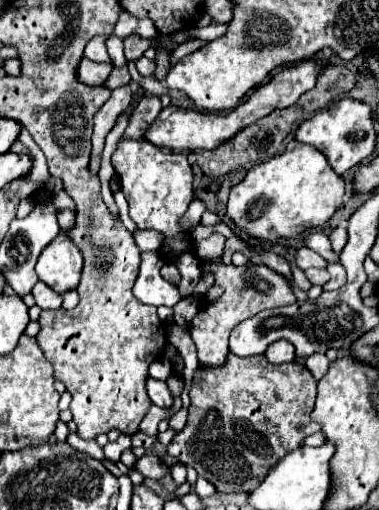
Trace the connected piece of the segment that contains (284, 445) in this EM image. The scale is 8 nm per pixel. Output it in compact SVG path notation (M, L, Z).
M230 353L224 367L214 367L214 369L198 367L196 377L194 377L194 381L192 381L192 389L190 389L190 401L192 401L192 403L190 403L188 423L186 423L186 427L168 443L166 451L168 451L168 455L174 455L174 457L176 457L178 461L182 461L184 465L194 467L194 469L198 471L198 475L204 477L204 479L208 479L208 481L216 487L216 491L220 491L220 493L252 493L252 491L266 479L266 475L268 475L268 471L270 471L272 465L276 465L276 463L278 463L284 455L288 455L290 451L298 449L308 435L318 433L318 431L322 429L318 423L314 423L314 421L310 419L310 413L312 413L312 409L314 409L314 399L316 399L316 383L318 383L318 381L314 379L314 375L312 375L304 365L298 365L298 363L294 363L294 361L282 363L282 365L272 365L272 363L268 363L268 359L266 359L264 355L238 357L238 355Z

